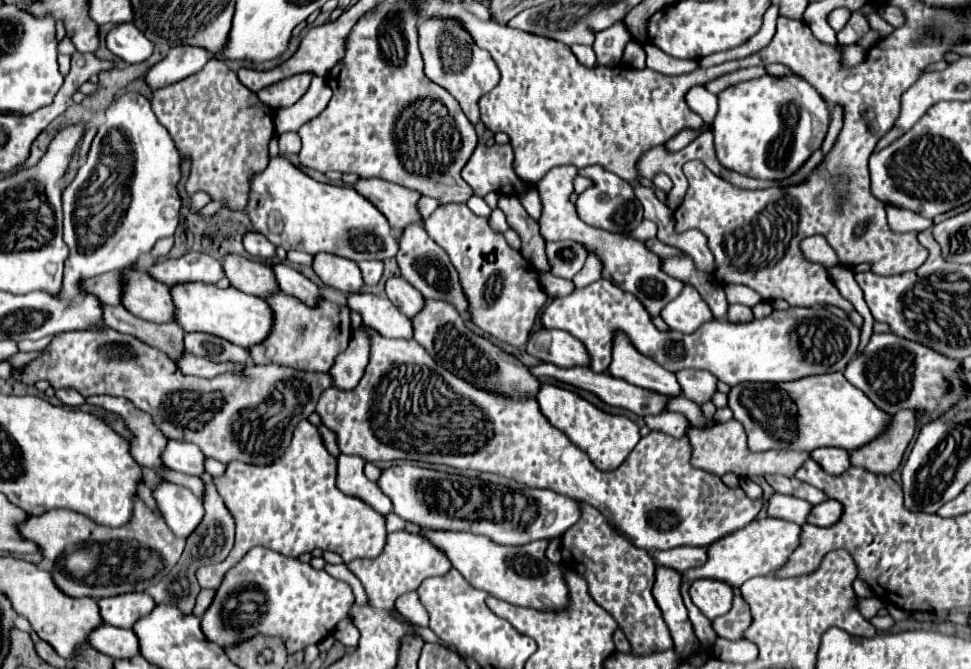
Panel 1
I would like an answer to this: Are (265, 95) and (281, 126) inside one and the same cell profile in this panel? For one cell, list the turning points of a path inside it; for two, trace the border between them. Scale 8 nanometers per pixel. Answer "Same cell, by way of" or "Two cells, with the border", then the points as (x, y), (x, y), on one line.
Two cells, with the border (275, 111), (289, 108), (296, 104), (308, 91), (313, 75)

